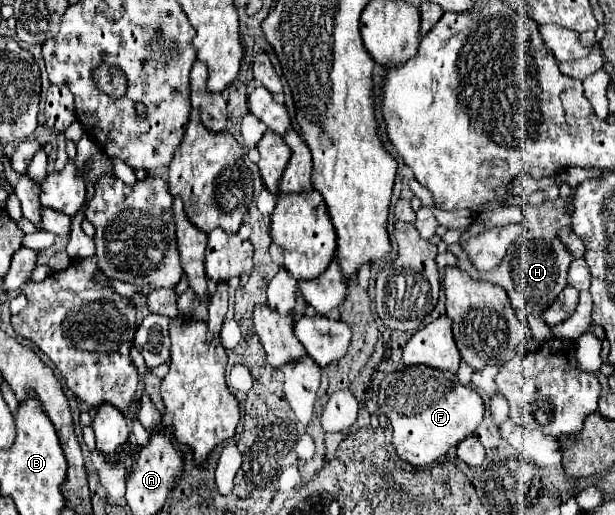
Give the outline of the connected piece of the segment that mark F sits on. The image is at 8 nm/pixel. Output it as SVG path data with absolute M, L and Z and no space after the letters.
M422 365L388 373L378 389L378 407L390 419L392 445L398 457L414 467L430 465L446 455L450 447L472 435L484 417L482 397L474 389L462 385L452 371Z

